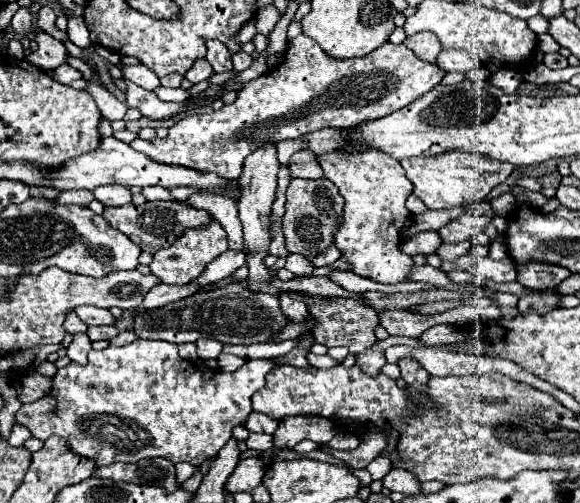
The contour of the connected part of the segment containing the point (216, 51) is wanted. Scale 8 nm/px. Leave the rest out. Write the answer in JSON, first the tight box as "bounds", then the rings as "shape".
{"bounds":[207,40,233,72],"shape":[[[207,40],[207,62],[213,66],[215,72],[229,72],[229,70],[233,70],[231,52],[219,40]]]}

